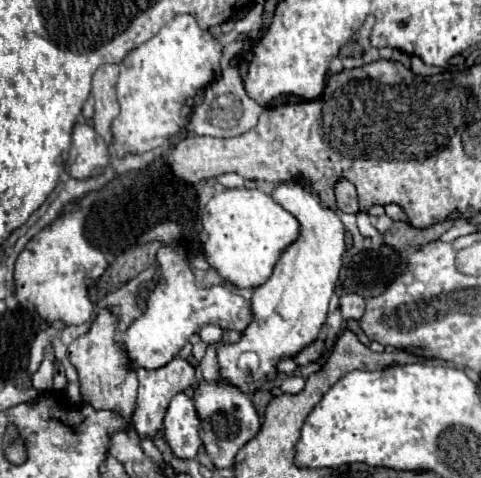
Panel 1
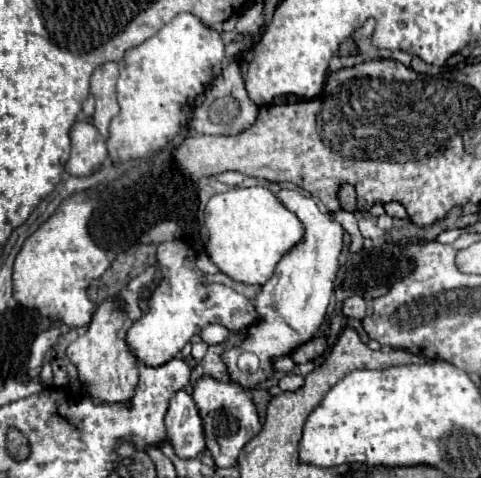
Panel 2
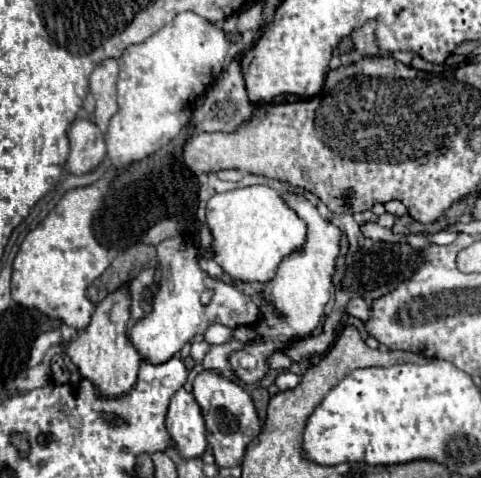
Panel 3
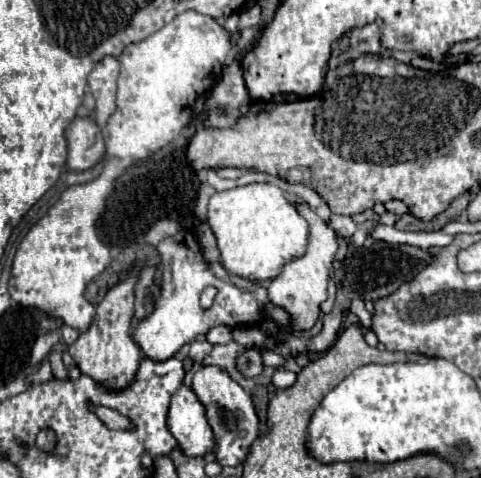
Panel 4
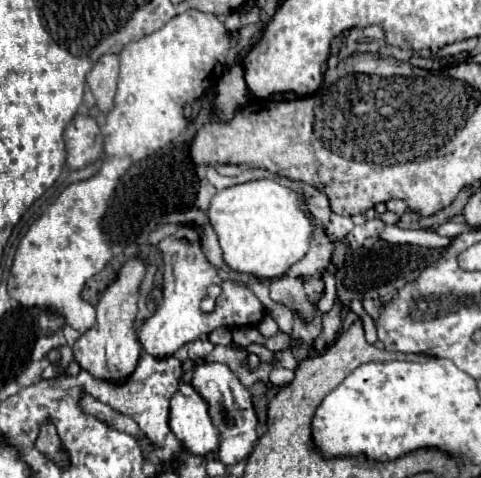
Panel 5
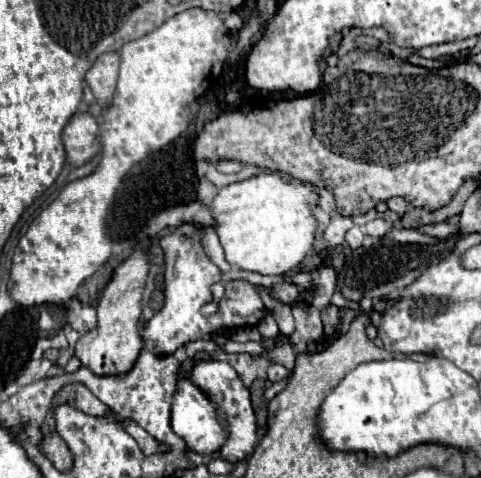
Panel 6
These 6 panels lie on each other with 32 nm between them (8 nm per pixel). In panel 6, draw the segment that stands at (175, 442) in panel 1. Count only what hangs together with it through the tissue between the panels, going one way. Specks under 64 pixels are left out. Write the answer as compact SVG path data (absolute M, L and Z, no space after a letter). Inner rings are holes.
M180 378L176 392L174 392L174 402L172 402L172 428L178 436L182 436L188 444L190 450L200 452L200 454L214 454L218 452L224 442L228 440L228 432L220 426L218 414L216 414L216 404L204 394L192 380Z

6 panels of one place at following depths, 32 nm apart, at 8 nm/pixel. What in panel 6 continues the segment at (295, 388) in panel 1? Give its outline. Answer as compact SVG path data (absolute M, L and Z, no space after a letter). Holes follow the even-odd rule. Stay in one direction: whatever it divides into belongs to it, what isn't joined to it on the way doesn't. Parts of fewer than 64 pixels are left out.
M272 362L272 364L268 366L268 380L272 380L272 382L280 382L280 380L286 378L286 376L290 376L290 370L286 370L282 364Z

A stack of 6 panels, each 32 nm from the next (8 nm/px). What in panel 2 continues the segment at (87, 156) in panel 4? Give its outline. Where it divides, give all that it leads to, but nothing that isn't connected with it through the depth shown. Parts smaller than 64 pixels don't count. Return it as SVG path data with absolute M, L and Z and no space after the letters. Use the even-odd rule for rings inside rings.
M86 120L74 122L74 126L70 128L70 140L72 150L66 162L66 170L72 176L88 176L96 172L108 158L106 140L96 130L96 126Z

